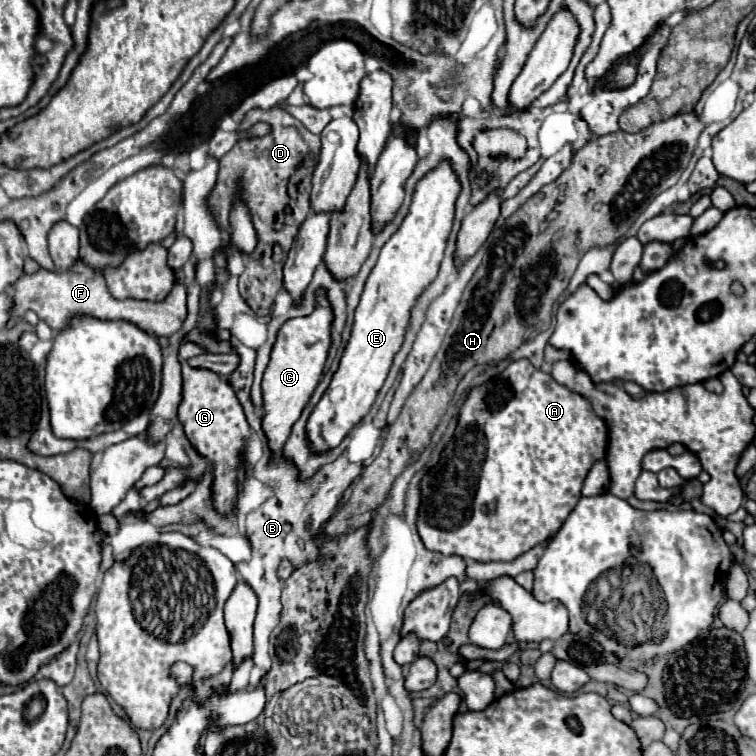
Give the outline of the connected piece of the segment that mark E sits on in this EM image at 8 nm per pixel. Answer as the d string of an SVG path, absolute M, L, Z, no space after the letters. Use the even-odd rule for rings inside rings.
M442 160L434 170L416 182L406 218L380 250L378 262L366 280L360 304L354 314L352 336L342 354L338 372L334 374L326 394L316 404L308 420L306 430L312 448L330 450L338 446L348 430L356 426L374 404L376 394L392 366L392 358L402 346L410 310L416 304L416 298L438 274L446 240L452 232L458 194L458 174L448 160Z

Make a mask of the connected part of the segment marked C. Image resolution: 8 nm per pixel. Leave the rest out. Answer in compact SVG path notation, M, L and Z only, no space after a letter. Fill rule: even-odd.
M320 288L320 290L316 290L316 304L314 304L312 314L286 320L278 332L278 340L272 348L270 364L268 364L268 368L264 372L264 380L262 380L264 408L266 408L262 428L268 436L268 444L274 452L278 452L284 446L284 442L288 440L292 424L300 418L302 408L308 404L312 392L316 390L316 384L322 378L328 350L332 344L332 336L330 336L332 320L334 320L334 314L332 314L332 306L328 302L328 294L324 288Z

